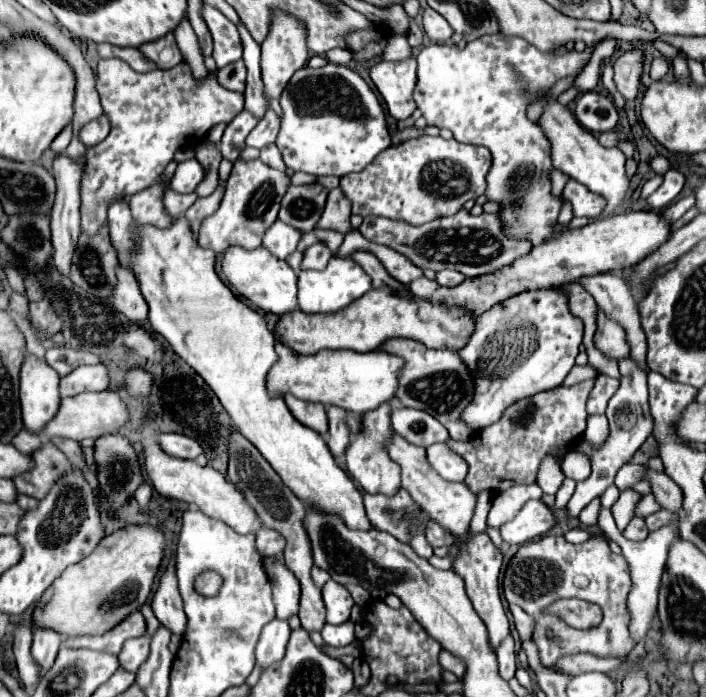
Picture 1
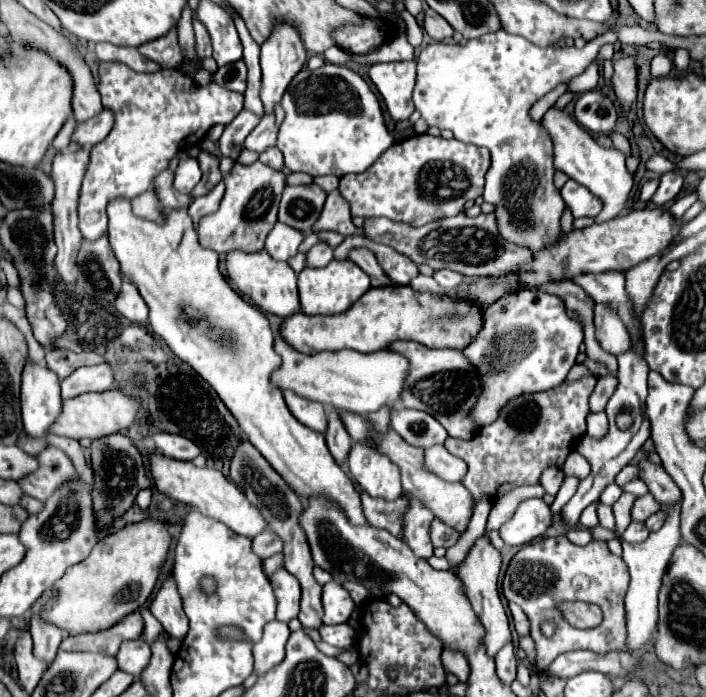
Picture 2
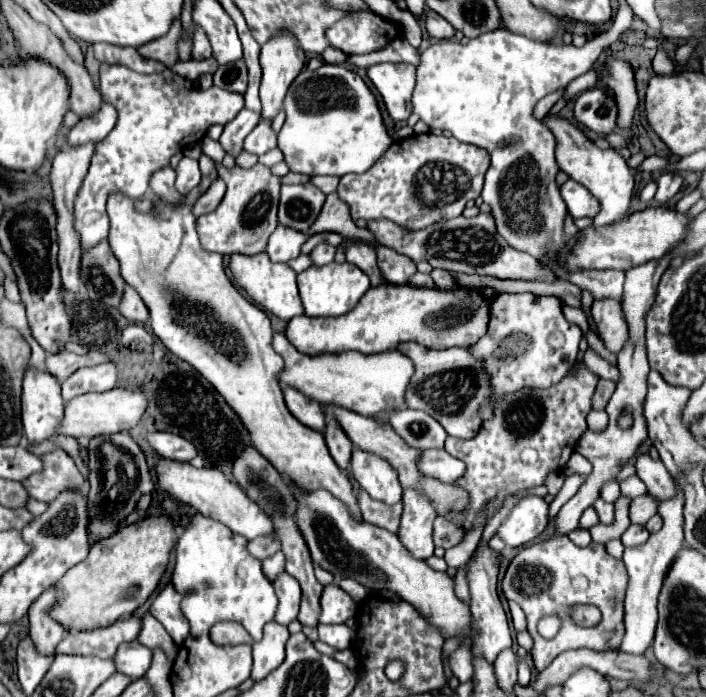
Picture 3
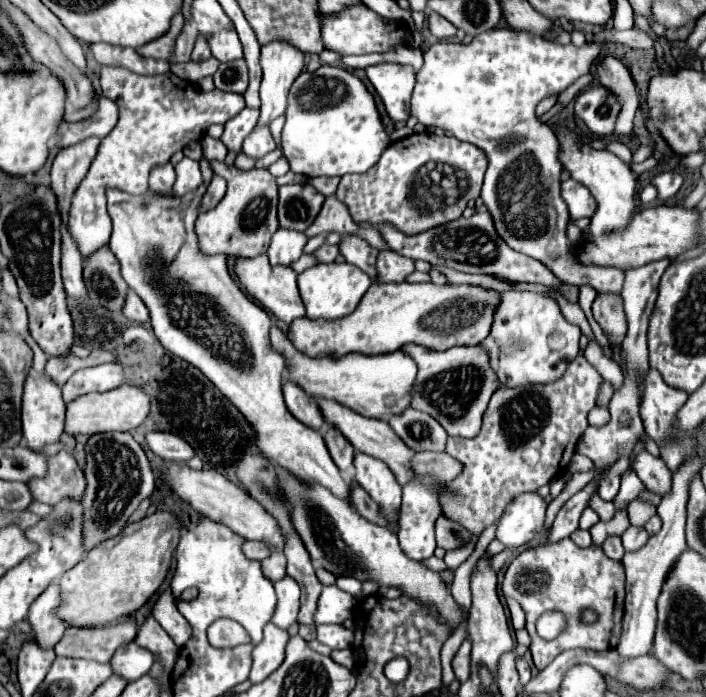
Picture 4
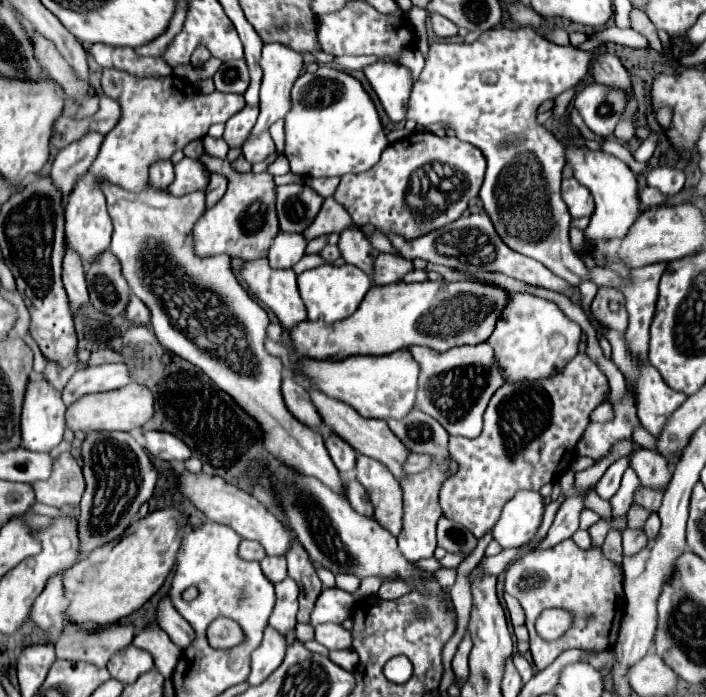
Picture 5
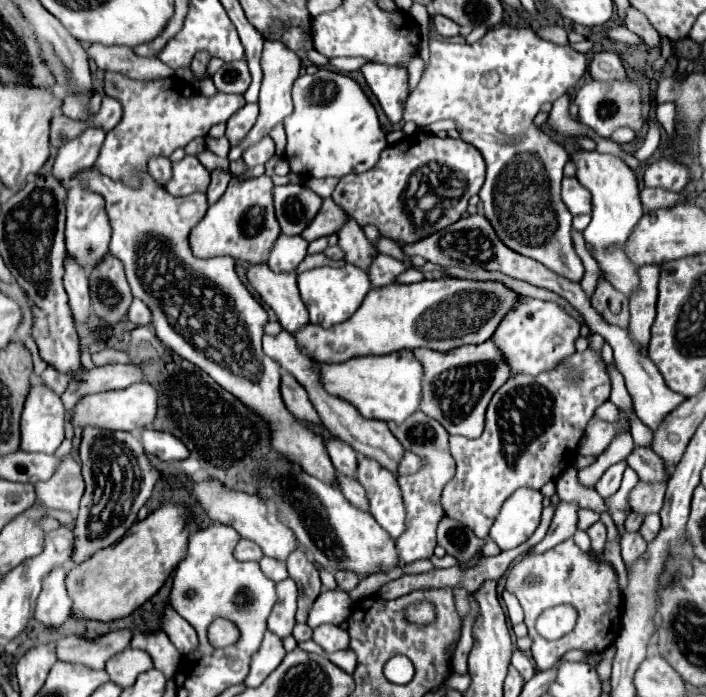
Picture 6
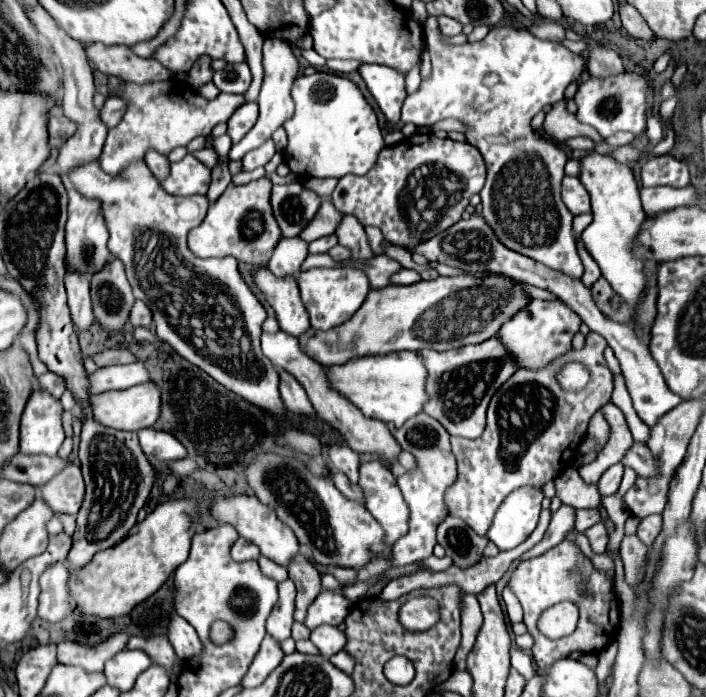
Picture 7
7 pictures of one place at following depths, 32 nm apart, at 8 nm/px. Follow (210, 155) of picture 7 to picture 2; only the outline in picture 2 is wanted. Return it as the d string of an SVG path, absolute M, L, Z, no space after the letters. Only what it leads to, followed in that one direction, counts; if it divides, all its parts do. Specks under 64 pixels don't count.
M236 162L232 172L224 174L222 180L226 184L226 194L224 200L220 202L220 208L214 214L200 218L198 224L200 244L218 254L228 254L232 250L244 250L244 252L262 250L268 230L272 230L276 224L278 202L284 190L284 174L264 166L262 162L254 162L250 166L242 166Z

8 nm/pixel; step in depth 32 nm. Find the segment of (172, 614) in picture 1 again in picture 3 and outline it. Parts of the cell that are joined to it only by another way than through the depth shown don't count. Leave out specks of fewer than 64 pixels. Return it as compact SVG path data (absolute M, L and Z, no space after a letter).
M168 584L158 598L154 600L150 614L166 628L166 632L172 636L172 640L180 646L188 638L188 620L184 620L184 614L180 612L180 600L182 596L174 592L172 584Z

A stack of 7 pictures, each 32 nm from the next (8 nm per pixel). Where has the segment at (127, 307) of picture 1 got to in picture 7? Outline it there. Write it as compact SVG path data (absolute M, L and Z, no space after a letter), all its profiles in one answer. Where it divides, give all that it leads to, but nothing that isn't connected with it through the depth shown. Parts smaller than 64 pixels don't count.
M136 300L134 308L130 312L130 324L132 326L142 326L142 328L150 328L152 326L152 312L140 300Z

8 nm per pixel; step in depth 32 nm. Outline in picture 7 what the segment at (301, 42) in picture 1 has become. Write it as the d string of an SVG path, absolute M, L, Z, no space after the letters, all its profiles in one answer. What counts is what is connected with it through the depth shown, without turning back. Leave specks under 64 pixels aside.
M266 38L264 40L264 82L262 82L262 90L258 96L258 106L260 106L260 116L256 126L240 140L232 146L228 158L230 160L242 160L248 152L256 150L260 144L264 144L264 140L270 140L272 134L288 120L292 118L294 112L294 100L290 96L290 88L294 78L298 76L298 60L292 54L292 48L288 42L284 40L276 40L276 38Z

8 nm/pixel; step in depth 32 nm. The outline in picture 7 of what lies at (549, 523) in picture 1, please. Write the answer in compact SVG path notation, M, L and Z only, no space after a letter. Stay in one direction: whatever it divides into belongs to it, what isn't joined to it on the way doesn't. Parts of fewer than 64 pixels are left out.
M522 486L508 494L492 520L488 538L500 550L510 550L522 544L538 524L542 500L544 492L536 486Z

